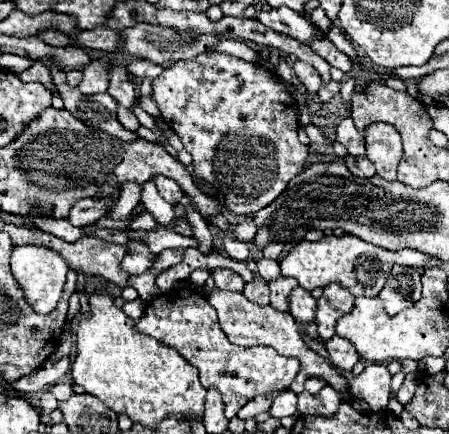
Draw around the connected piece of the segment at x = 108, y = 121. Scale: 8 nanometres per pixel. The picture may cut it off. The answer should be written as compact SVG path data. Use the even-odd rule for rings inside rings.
M50 63L48 65L56 83L56 89L64 101L64 107L82 123L88 123L92 129L96 131L104 131L108 135L114 135L118 139L124 141L132 141L138 139L132 131L120 127L118 119L116 119L116 101L108 95L108 93L98 93L98 95L82 95L78 87L70 87L66 83L66 71L56 65Z

